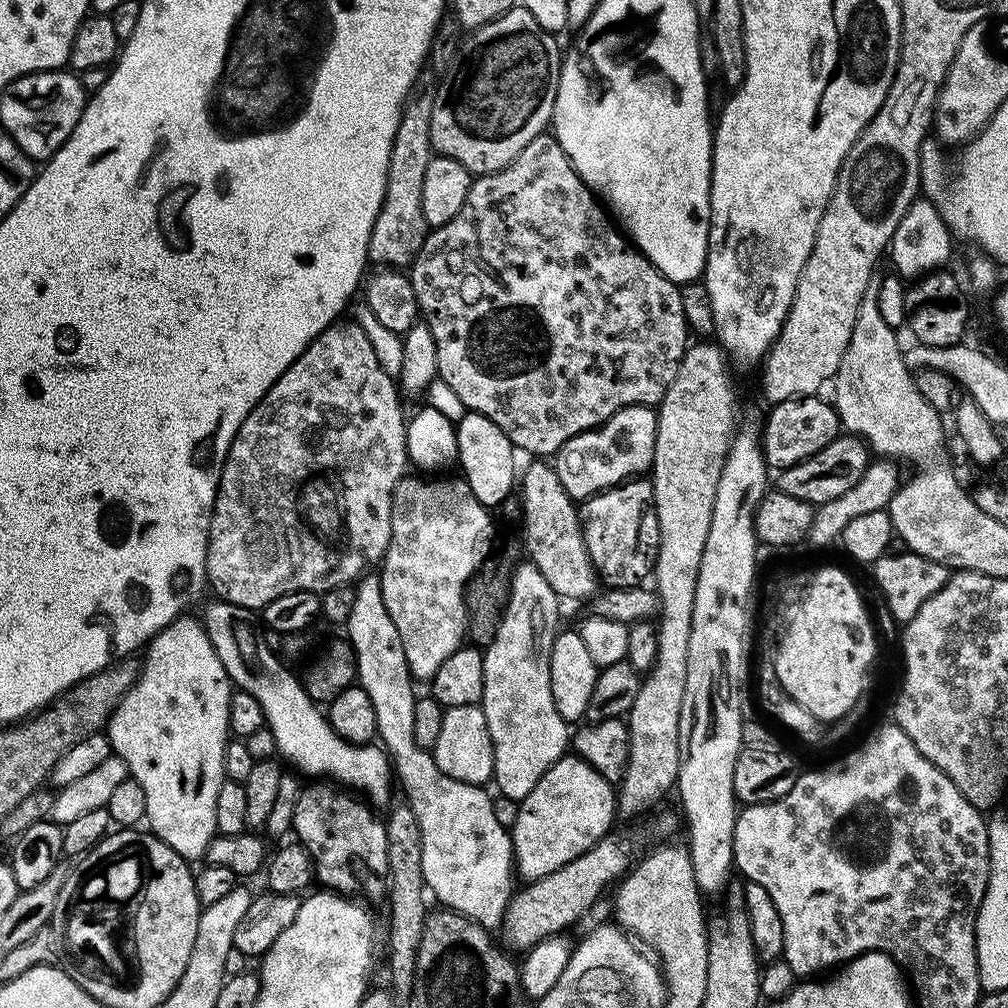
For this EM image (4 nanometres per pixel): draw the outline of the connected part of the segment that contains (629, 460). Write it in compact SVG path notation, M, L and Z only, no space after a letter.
M632 404L629 408L620 408L600 427L591 428L590 431L578 434L566 441L554 457L554 469L566 494L576 502L583 502L588 497L597 496L600 492L604 492L616 484L623 484L626 480L643 477L652 467L656 446L657 415L655 407L647 404Z

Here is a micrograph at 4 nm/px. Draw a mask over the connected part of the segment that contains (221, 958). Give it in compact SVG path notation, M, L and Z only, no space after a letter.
M238 886L214 902L214 906L201 908L198 918L198 935L194 937L194 946L190 950L190 962L186 962L186 971L182 978L178 978L178 986L174 986L172 996L208 996L215 998L222 994L222 986L229 975L228 955L234 952L234 930L238 930L238 922L250 910L254 899L254 892L244 886Z

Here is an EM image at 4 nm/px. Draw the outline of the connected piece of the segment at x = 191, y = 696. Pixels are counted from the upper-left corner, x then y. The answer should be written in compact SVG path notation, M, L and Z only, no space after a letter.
M192 614L179 616L178 619L167 624L162 631L157 632L151 640L147 641L142 652L142 663L140 665L140 676L134 682L134 686L120 700L119 706L112 712L112 717L108 720L106 735L108 741L112 743L112 751L115 755L126 762L128 774L131 779L142 786L142 791L146 793L146 824L149 829L161 840L166 842L182 859L189 862L198 861L203 857L206 846L210 846L213 836L217 835L216 823L214 822L214 806L218 802L218 790L223 786L226 779L224 775L224 751L230 739L228 731L228 715L230 714L230 698L234 691L234 685L228 679L226 670L214 650L214 646L208 637L208 631L204 629L203 623L196 620Z

